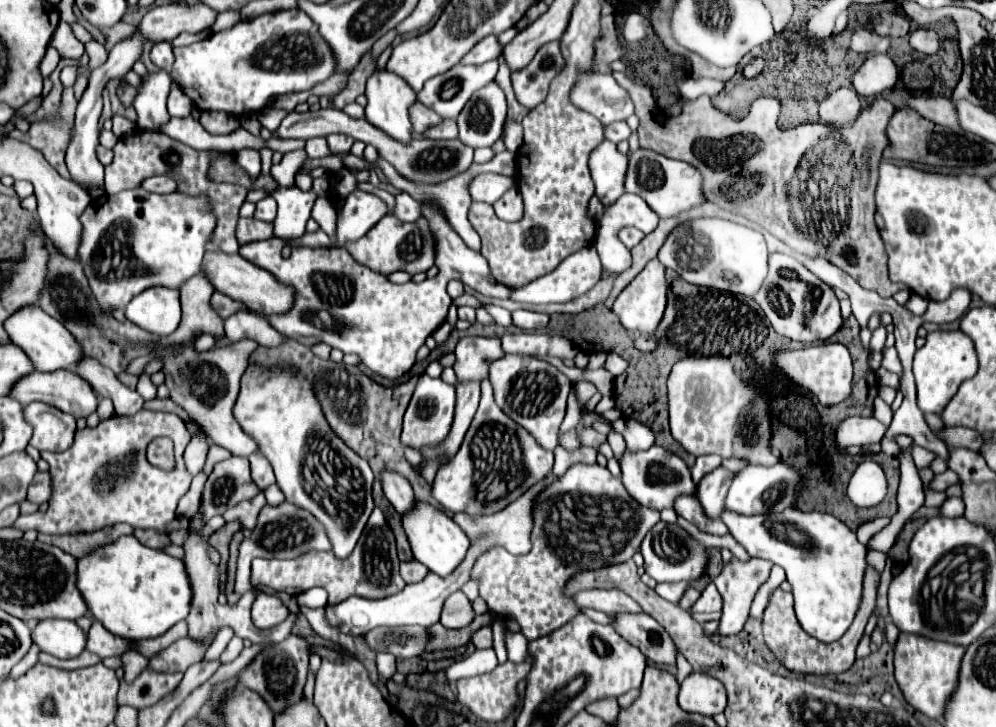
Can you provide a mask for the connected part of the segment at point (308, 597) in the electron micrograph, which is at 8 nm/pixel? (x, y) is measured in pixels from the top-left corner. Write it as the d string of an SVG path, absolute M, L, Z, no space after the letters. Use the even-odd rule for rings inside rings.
M311 588L303 594L297 596L299 606L307 606L307 608L319 608L327 604L327 592L323 588Z

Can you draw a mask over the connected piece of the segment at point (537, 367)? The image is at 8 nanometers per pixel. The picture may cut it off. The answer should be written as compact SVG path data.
M503 356L495 360L489 368L489 382L497 406L519 426L527 428L543 448L553 450L559 442L557 432L565 416L571 382L555 366L527 356Z

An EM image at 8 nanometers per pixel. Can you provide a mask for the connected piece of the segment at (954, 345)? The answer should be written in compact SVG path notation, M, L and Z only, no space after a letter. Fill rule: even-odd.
M961 330L929 332L925 346L919 348L913 358L913 376L917 386L919 408L923 412L939 414L947 406L947 402L955 396L955 392L959 390L959 384L975 376L977 370L979 370L977 352L975 352L973 340L965 332Z

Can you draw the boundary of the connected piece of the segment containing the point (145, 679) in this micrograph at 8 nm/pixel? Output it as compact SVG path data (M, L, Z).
M145 670L133 684L125 684L125 680L121 680L121 688L119 688L119 696L117 696L117 704L129 704L133 708L147 708L151 704L157 704L163 696L167 696L171 690L175 690L181 682L183 674L175 672L175 674L165 674L165 672L151 672Z

